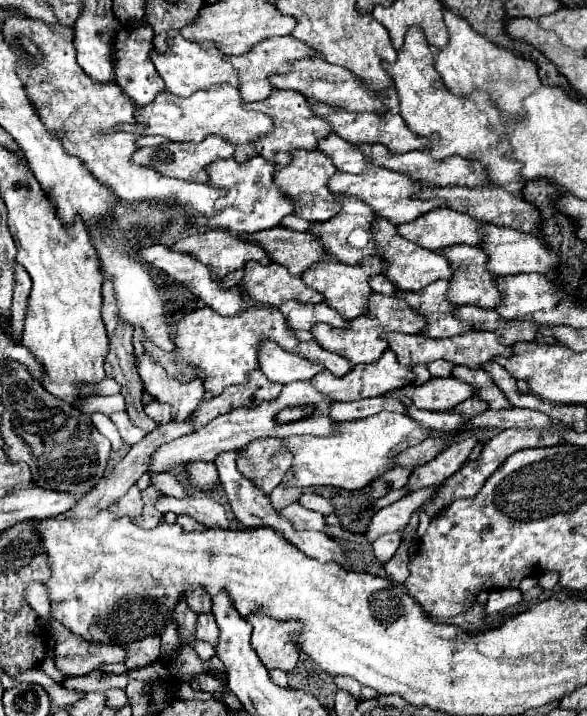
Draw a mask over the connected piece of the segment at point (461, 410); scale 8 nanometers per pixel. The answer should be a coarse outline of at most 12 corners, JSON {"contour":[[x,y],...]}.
{"contour":[[480,398],[460,402],[452,412],[462,418],[482,414],[484,406]]}

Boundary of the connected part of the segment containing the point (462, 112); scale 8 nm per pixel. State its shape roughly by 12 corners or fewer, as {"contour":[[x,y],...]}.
{"contour":[[420,28],[388,74],[400,116],[434,160],[478,160],[492,184],[520,194],[488,94],[448,92]]}

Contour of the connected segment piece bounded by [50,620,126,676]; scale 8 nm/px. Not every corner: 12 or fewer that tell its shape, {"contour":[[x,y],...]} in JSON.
{"contour":[[50,624],[54,664],[84,676],[100,664],[124,662],[124,648],[96,646],[62,624]]}

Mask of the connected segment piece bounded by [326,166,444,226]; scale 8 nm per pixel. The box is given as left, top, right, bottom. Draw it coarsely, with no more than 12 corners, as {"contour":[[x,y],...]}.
{"contour":[[382,166],[336,172],[326,188],[366,202],[394,226],[442,200],[412,198],[422,186]]}

